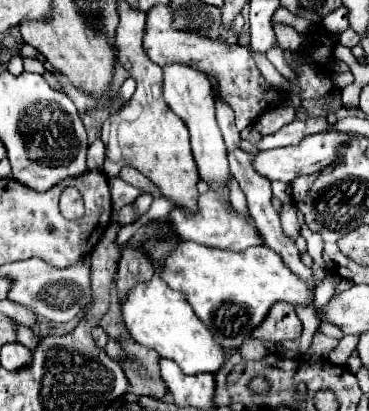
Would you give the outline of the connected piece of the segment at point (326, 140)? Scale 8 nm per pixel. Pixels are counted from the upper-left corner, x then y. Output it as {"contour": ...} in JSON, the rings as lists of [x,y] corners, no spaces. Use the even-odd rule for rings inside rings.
{"contour":[[[324,132],[324,134],[306,136],[296,146],[286,146],[286,148],[274,148],[274,150],[258,152],[254,156],[254,160],[252,160],[252,166],[254,166],[254,170],[258,174],[268,178],[270,182],[282,180],[282,182],[290,184],[300,174],[314,174],[314,172],[320,172],[322,168],[326,168],[328,164],[332,164],[334,158],[336,158],[336,150],[340,148],[340,144],[344,144],[344,140],[346,140],[346,134],[340,134],[340,132]]]}

